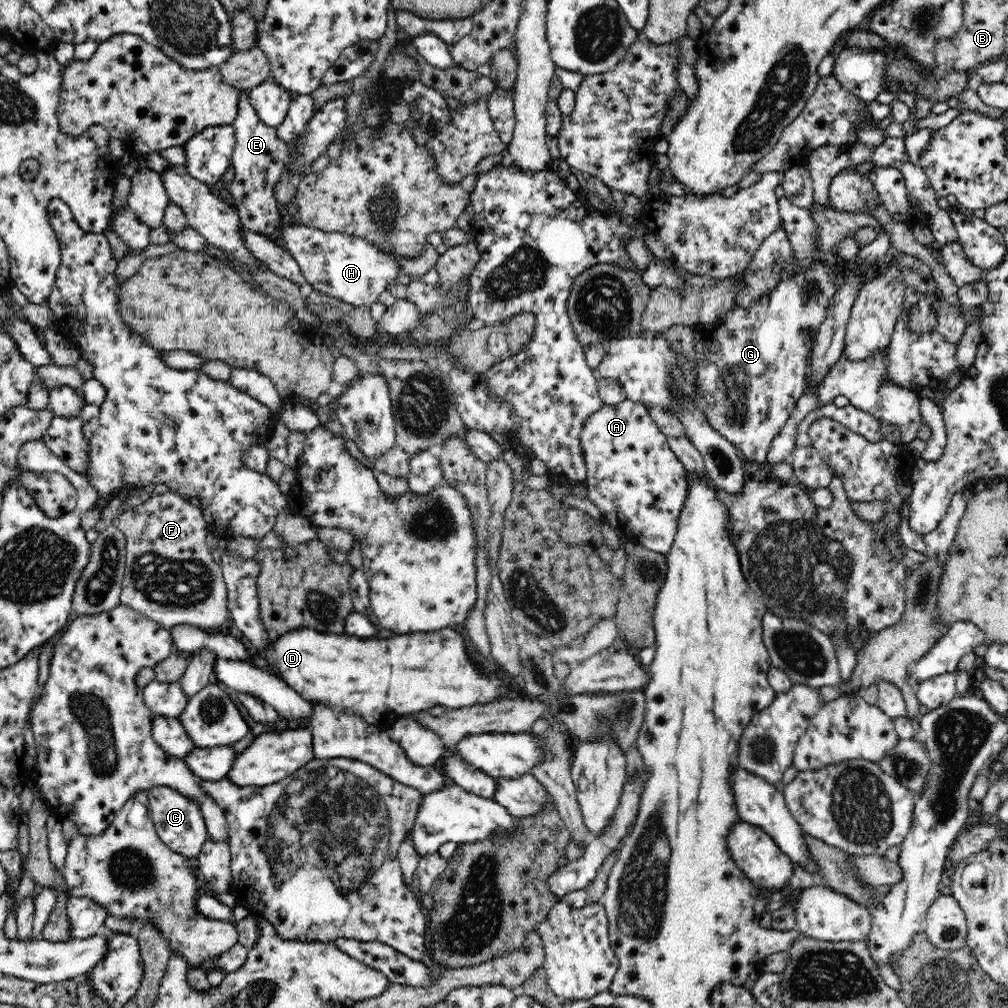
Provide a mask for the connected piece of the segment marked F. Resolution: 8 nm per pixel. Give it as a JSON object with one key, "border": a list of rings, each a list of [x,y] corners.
{"border":[[[175,493],[152,495],[146,502],[128,509],[111,524],[124,533],[126,539],[125,573],[120,600],[122,604],[141,612],[150,620],[171,629],[176,625],[192,625],[217,631],[229,623],[228,593],[221,565],[211,556],[204,543],[210,529],[200,507],[184,501]]]}

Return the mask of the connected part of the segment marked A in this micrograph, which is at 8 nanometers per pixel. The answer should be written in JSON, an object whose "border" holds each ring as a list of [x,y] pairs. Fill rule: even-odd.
{"border":[[[623,400],[614,406],[602,406],[598,413],[585,422],[581,446],[587,463],[587,498],[603,512],[603,521],[627,543],[644,545],[652,553],[666,555],[671,550],[677,532],[678,518],[689,492],[689,481],[683,463],[672,452],[668,437],[653,422],[647,405]]]}

